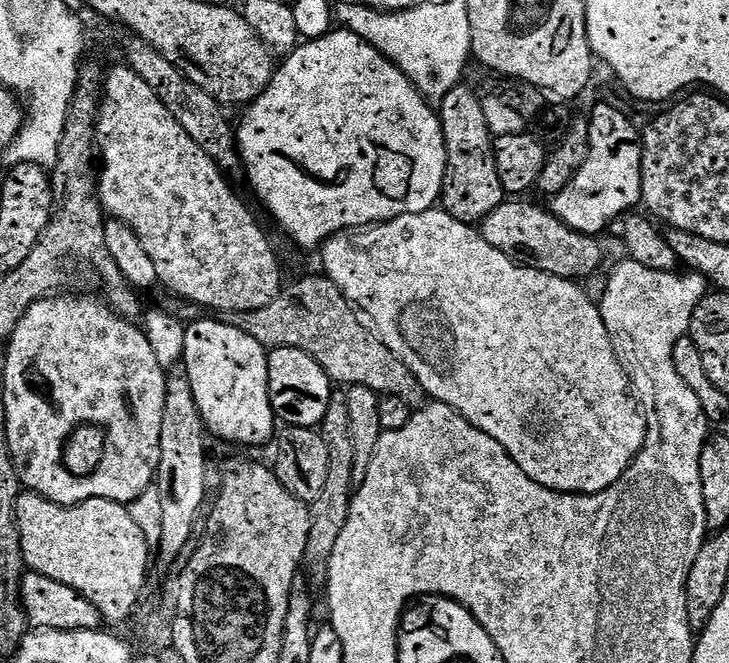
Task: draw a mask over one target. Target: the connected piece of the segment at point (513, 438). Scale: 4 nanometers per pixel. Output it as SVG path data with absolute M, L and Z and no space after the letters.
M443 210L402 214L398 218L387 220L385 224L340 232L325 242L320 254L320 260L324 263L323 275L332 280L334 286L344 292L344 297L367 317L375 328L376 335L382 342L386 342L386 346L390 346L392 353L402 362L406 362L414 378L418 378L418 382L424 387L425 393L435 403L450 406L458 415L466 418L466 422L490 434L490 438L494 438L494 442L506 449L510 458L518 462L518 466L522 466L522 474L538 482L538 486L555 492L601 492L614 486L614 482L618 482L618 478L626 474L628 467L636 460L636 455L644 449L648 429L644 410L634 395L622 362L616 357L610 334L606 330L606 322L602 322L599 303L595 299L591 300L580 289L583 287L577 281L563 280L539 272L537 268L516 263L506 254L502 254L502 250L494 250L494 246L490 246L490 242L486 242L486 238L473 225L458 222L458 218Z

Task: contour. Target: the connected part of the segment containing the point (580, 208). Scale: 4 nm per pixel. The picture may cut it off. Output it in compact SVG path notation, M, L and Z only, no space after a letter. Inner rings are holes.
M600 104L587 117L590 154L582 162L582 170L574 174L574 182L557 196L551 197L550 211L559 220L587 236L599 237L607 224L619 221L642 201L642 143L632 120L612 104Z

